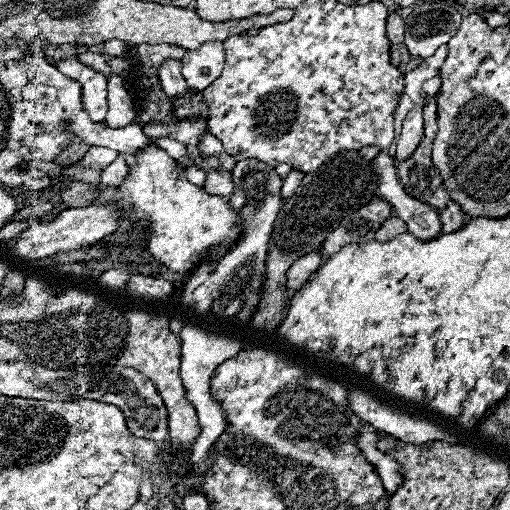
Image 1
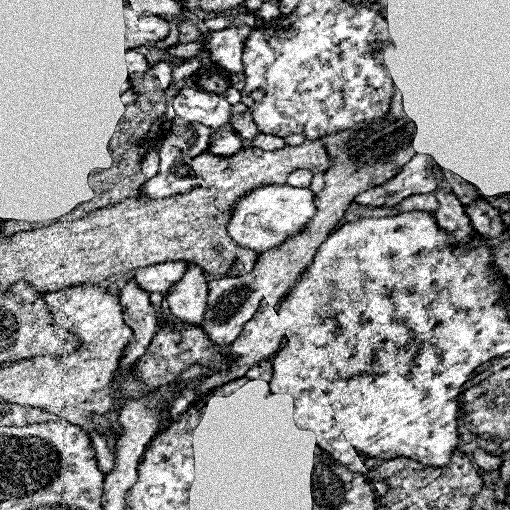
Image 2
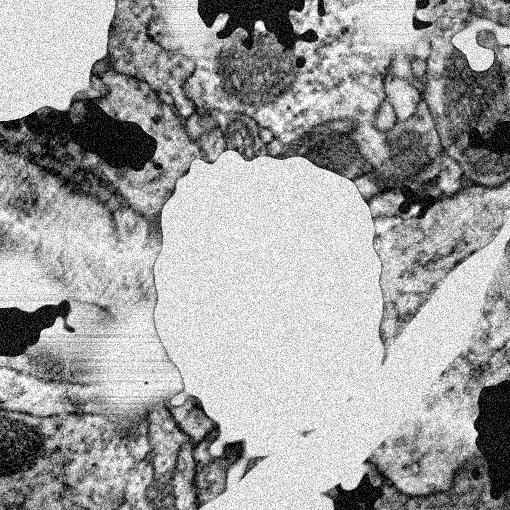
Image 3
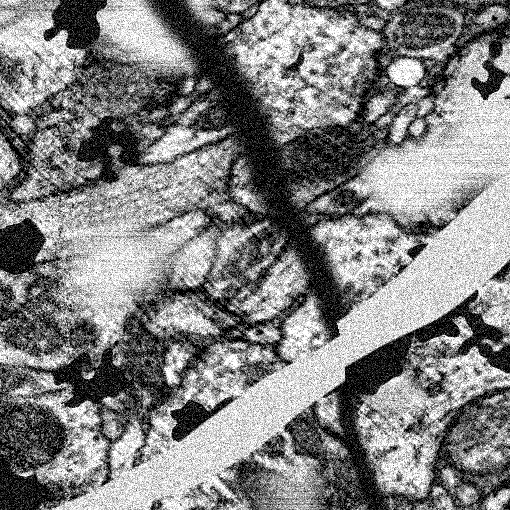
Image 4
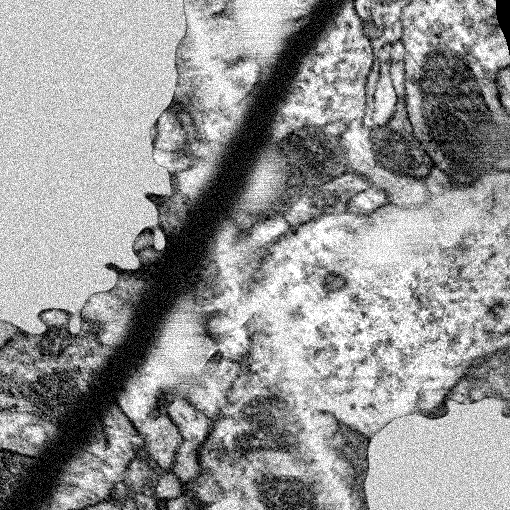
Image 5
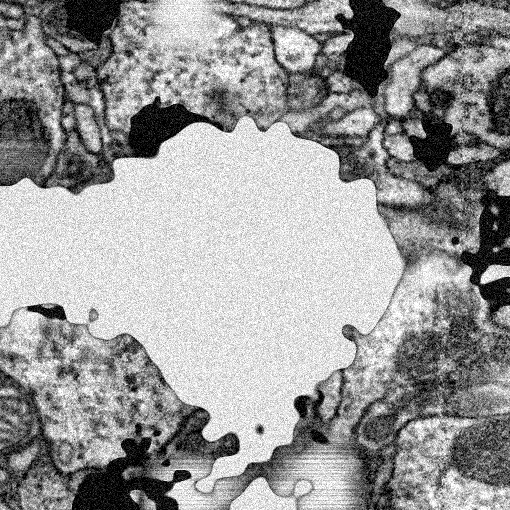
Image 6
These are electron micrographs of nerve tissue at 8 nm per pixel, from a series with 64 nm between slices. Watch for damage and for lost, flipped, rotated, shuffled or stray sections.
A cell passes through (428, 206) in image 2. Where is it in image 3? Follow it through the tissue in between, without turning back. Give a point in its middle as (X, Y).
(392, 203)

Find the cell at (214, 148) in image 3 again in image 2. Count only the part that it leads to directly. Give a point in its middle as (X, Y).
(225, 144)

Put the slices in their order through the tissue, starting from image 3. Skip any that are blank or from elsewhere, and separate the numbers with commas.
3, 5, 1, 6, 4, 2

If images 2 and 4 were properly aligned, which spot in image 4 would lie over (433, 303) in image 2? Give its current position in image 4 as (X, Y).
(438, 342)

